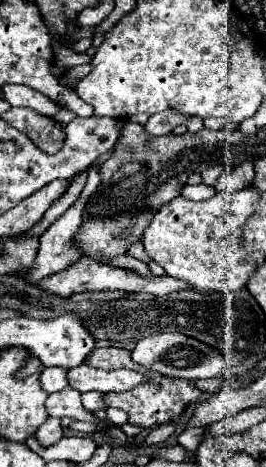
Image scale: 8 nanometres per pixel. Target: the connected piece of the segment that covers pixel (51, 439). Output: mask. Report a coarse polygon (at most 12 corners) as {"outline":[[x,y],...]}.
{"outline":[[49,417],[35,433],[39,445],[55,445],[63,437],[57,417]]}

